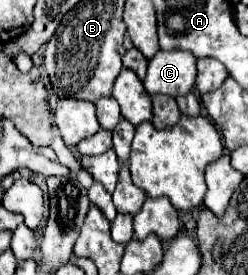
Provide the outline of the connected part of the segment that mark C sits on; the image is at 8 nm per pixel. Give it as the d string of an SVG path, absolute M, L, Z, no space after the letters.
M159 50L149 60L145 88L149 94L183 96L191 92L197 76L197 58L183 50Z

